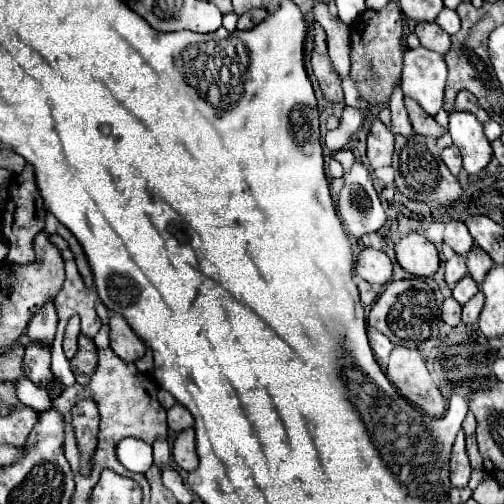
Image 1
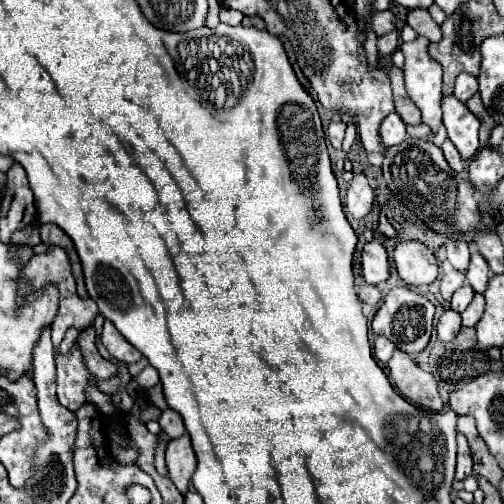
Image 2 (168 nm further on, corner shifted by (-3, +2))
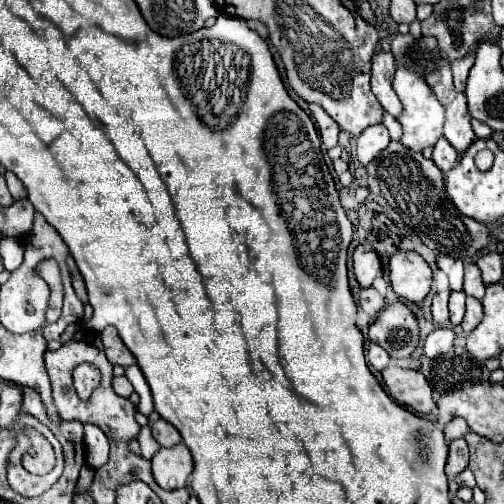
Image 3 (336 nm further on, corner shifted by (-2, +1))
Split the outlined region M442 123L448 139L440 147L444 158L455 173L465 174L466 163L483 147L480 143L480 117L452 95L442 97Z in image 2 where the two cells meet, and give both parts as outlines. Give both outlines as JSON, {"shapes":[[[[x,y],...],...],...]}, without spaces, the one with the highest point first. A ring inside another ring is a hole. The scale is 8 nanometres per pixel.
{"shapes":[[[[452,95],[442,97],[442,123],[444,123],[449,141],[455,145],[461,159],[469,162],[483,147],[480,143],[480,117]]],[[[447,139],[440,148],[443,151],[445,160],[448,162],[448,166],[451,166],[451,168],[455,170],[455,173],[465,174],[466,163],[461,159],[455,145]]]]}

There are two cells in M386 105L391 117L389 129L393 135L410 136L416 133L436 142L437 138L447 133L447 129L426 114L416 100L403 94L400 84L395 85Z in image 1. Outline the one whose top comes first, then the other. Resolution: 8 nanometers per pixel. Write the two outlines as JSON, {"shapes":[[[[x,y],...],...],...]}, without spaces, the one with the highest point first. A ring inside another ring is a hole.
{"shapes":[[[[400,84],[395,85],[392,90],[392,95],[386,105],[389,108],[391,124],[389,124],[390,133],[393,135],[410,136],[414,133],[412,123],[408,119],[408,113],[404,107],[403,90]]],[[[404,97],[404,107],[406,108],[406,113],[408,113],[408,119],[412,123],[414,133],[425,136],[435,142],[437,138],[447,133],[447,129],[440,126],[433,116],[426,114],[424,109],[412,97]]]]}

